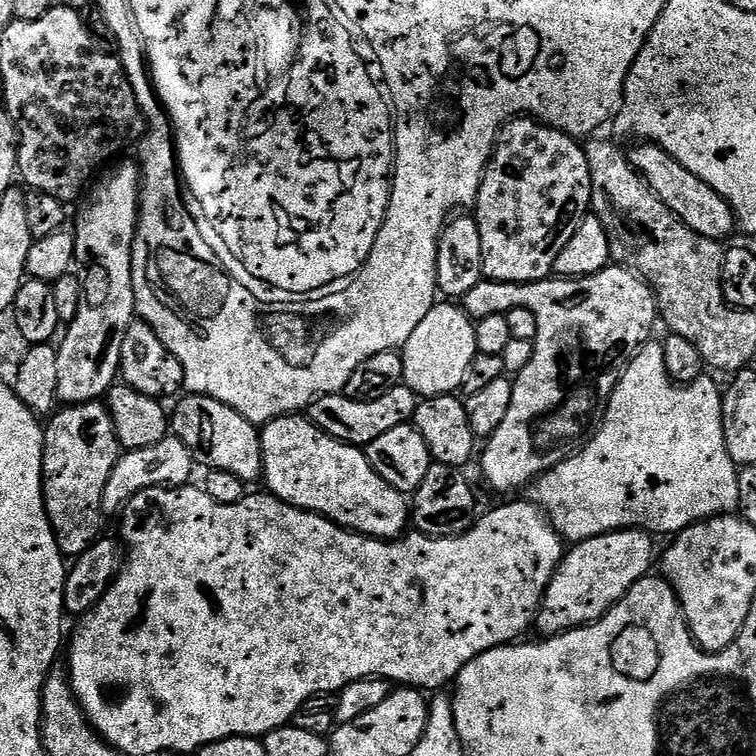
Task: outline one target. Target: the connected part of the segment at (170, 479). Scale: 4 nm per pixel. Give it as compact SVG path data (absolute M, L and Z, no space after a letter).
M174 434L165 436L162 442L154 442L154 446L134 448L125 451L120 461L110 474L110 482L106 482L106 490L102 494L101 508L105 513L123 513L124 508L138 494L147 488L182 488L189 483L192 476L194 457L190 449Z

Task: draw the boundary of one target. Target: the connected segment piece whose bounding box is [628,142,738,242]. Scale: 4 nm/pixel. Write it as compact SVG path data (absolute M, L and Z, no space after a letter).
M651 142L637 143L636 149L628 152L628 163L644 177L648 188L681 220L694 234L702 234L702 238L710 238L721 242L738 228L736 211L729 206L726 198L722 198L698 174L690 174L686 166L678 163L666 150L662 150Z

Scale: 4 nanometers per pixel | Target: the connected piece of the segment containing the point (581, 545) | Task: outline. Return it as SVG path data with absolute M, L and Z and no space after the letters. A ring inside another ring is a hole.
M621 528L618 532L607 532L606 534L602 534L601 536L595 536L594 538L590 538L589 540L579 541L575 546L569 547L567 551L565 551L563 560L560 561L559 566L556 567L556 573L552 575L550 578L550 582L548 583L548 589L544 591L544 597L542 598L542 602L540 603L540 611L534 621L535 627L538 629L541 628L543 635L545 637L550 637L557 635L562 632L568 631L570 628L582 628L585 624L593 624L596 620L600 620L604 617L606 613L613 606L618 603L618 601L625 596L625 594L631 590L632 587L636 583L641 580L643 576L649 575L653 571L654 568L654 556L652 560L652 540L653 537L649 535L647 531L637 530L634 528Z

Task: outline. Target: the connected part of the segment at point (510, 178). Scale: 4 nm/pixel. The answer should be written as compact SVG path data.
M535 118L509 120L492 151L474 205L474 219L482 238L484 279L503 284L533 284L549 279L558 254L578 234L578 226L590 215L591 206L592 179L581 141Z

